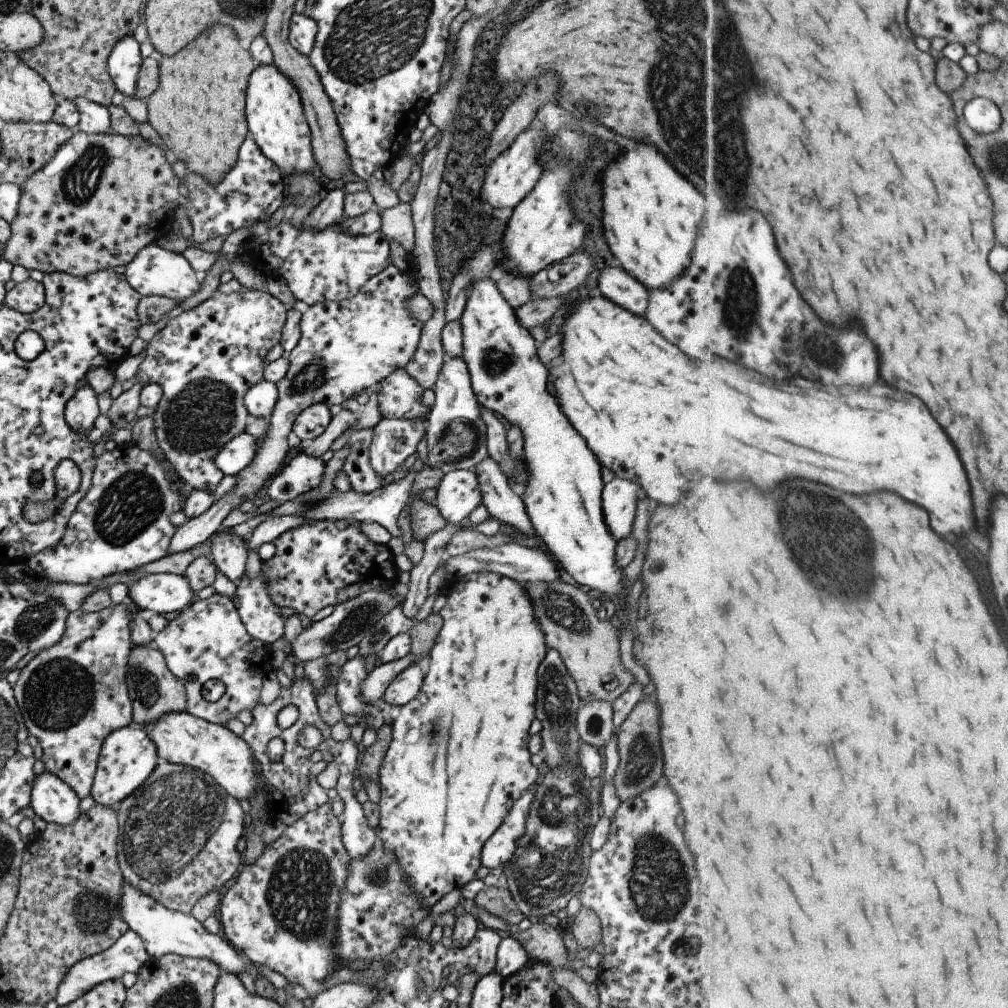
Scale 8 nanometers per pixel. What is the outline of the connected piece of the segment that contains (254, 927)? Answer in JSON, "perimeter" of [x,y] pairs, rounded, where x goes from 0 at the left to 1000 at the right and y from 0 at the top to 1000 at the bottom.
{"perimeter":[[[326,795],[313,804],[305,805],[284,819],[277,831],[262,838],[259,849],[237,863],[231,879],[221,883],[216,899],[219,929],[249,955],[265,958],[267,962],[279,966],[287,977],[299,978],[311,991],[320,983],[322,970],[335,960],[330,938],[334,931],[336,883],[344,871],[346,853],[339,836],[337,815],[330,809]]]}

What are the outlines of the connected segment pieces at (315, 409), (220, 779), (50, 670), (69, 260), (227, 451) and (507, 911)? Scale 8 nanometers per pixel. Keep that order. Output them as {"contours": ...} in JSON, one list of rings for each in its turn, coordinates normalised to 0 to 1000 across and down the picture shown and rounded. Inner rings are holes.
{"contours":[[[[311,400],[293,414],[289,428],[301,439],[307,439],[322,427],[328,414],[322,400]]],[[[182,704],[162,708],[156,716],[144,720],[142,724],[152,736],[154,746],[159,752],[163,752],[168,757],[184,759],[203,766],[235,795],[247,794],[249,790],[253,790],[257,768],[251,758],[252,750],[249,743],[238,730],[221,719],[199,714]]],[[[126,592],[98,607],[85,608],[78,604],[67,607],[59,637],[51,643],[41,645],[32,655],[24,656],[19,661],[18,673],[13,679],[15,700],[38,743],[38,753],[43,756],[44,764],[64,776],[78,794],[89,788],[102,733],[112,724],[126,720],[131,714],[131,698],[124,681],[124,665],[128,657],[128,645],[132,640],[128,617],[136,605],[136,601]]],[[[73,128],[49,161],[20,185],[17,212],[9,221],[11,234],[5,241],[3,257],[28,269],[64,270],[78,276],[98,268],[120,268],[140,246],[169,230],[172,211],[180,199],[178,178],[170,170],[169,159],[161,145],[149,143],[139,134],[84,133]]],[[[241,428],[211,451],[211,462],[222,471],[234,472],[251,456],[254,446],[254,436]]],[[[480,878],[472,886],[470,895],[476,903],[497,911],[504,918],[513,918],[519,910],[502,881],[489,881]]]]}

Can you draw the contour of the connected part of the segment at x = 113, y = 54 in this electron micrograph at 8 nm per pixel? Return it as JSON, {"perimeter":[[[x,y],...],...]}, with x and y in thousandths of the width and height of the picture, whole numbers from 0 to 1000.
{"perimeter":[[[131,34],[113,42],[106,58],[106,71],[114,89],[124,95],[134,96],[134,81],[141,59],[138,46]]]}

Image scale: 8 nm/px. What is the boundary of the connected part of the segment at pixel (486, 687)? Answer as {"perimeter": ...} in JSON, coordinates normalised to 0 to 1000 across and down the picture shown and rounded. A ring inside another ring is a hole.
{"perimeter":[[[475,565],[461,569],[457,573],[447,575],[444,578],[445,589],[443,589],[441,600],[435,606],[438,615],[438,623],[432,632],[432,639],[428,642],[422,658],[422,668],[414,690],[404,698],[397,700],[396,709],[389,715],[387,720],[388,736],[380,750],[378,760],[374,766],[374,776],[377,782],[375,796],[376,808],[374,819],[371,821],[374,834],[379,840],[388,845],[394,851],[394,857],[398,859],[400,867],[403,868],[404,879],[412,891],[418,891],[418,899],[427,902],[434,893],[447,885],[449,881],[457,882],[463,875],[471,871],[475,855],[475,845],[481,834],[489,827],[501,810],[505,808],[509,796],[525,784],[525,780],[531,778],[535,772],[532,762],[532,752],[526,750],[523,745],[523,727],[527,714],[530,713],[531,689],[533,681],[533,663],[537,659],[542,646],[541,635],[537,621],[529,609],[529,599],[525,597],[523,587],[519,581],[507,573],[496,569]]]}

